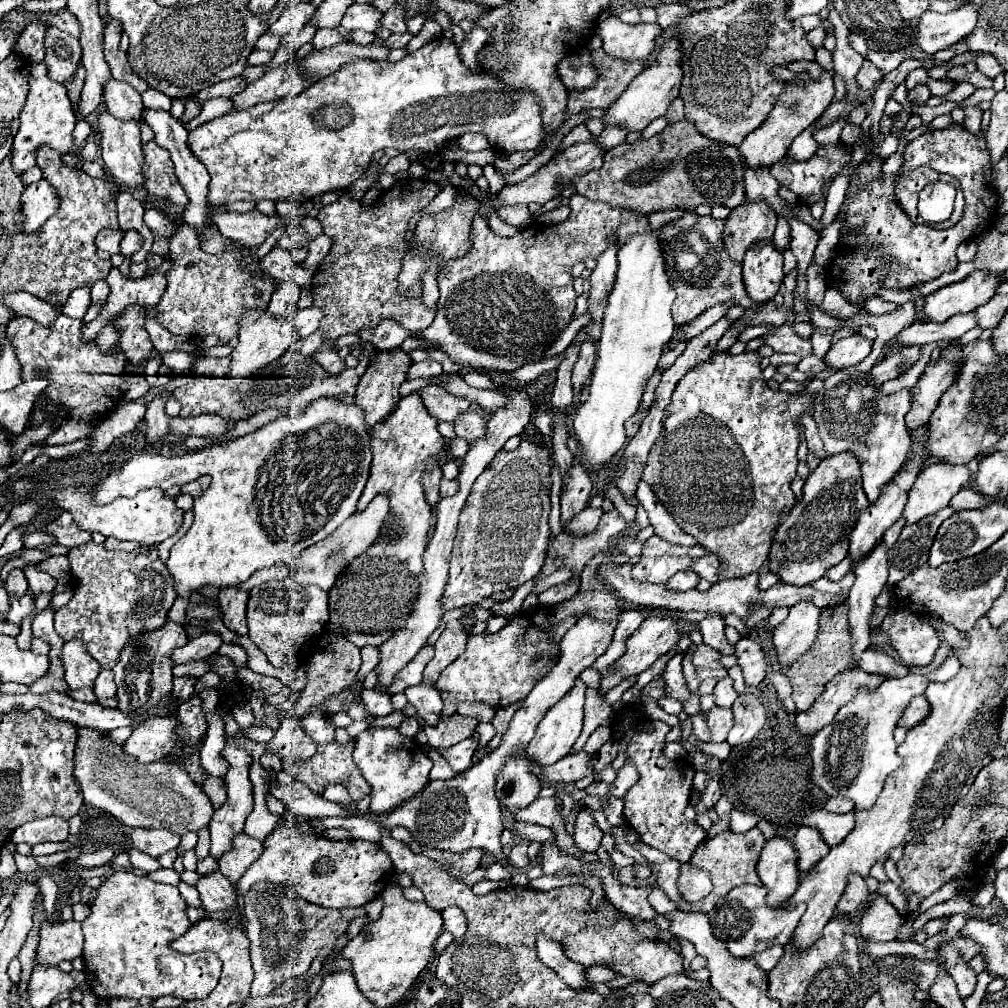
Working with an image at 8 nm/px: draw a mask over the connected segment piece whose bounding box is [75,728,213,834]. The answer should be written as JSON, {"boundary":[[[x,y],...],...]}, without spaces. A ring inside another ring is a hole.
{"boundary":[[[79,730],[75,778],[81,782],[85,804],[113,814],[119,822],[131,828],[165,828],[173,834],[185,834],[189,830],[197,832],[201,826],[209,824],[213,816],[211,800],[179,764],[167,760],[139,764],[123,754],[119,744],[101,740],[101,730]]]}

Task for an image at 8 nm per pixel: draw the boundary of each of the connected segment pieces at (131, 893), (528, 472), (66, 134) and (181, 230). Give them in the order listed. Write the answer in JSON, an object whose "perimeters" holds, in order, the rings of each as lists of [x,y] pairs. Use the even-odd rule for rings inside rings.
{"perimeters":[[[[129,870],[113,872],[101,886],[97,888],[97,898],[91,902],[91,914],[81,922],[85,946],[85,974],[91,992],[97,998],[159,998],[159,996],[175,996],[183,1000],[201,1000],[209,996],[209,992],[217,986],[221,974],[221,962],[213,952],[197,952],[197,954],[179,954],[169,948],[169,942],[191,926],[187,918],[187,904],[181,898],[177,886],[151,882],[145,876],[137,876]]],[[[523,440],[515,450],[501,450],[489,468],[475,480],[459,516],[459,530],[451,552],[449,580],[443,592],[443,610],[479,604],[493,592],[519,588],[539,574],[549,544],[549,490],[551,452]]],[[[33,64],[31,74],[29,74],[29,94],[25,98],[25,104],[21,108],[19,116],[19,132],[13,140],[11,148],[11,166],[17,174],[23,174],[25,170],[35,166],[37,150],[41,146],[49,146],[55,152],[67,154],[73,148],[73,128],[75,128],[75,114],[71,108],[71,102],[67,98],[67,90],[47,78],[47,66]]],[[[179,224],[169,238],[169,260],[171,268],[165,272],[167,288],[155,308],[157,322],[171,334],[185,338],[215,334],[219,344],[227,344],[231,338],[237,338],[237,324],[245,312],[267,310],[273,284],[245,272],[239,252],[231,250],[223,258],[205,254],[199,248],[197,234],[189,228],[189,224]]]]}

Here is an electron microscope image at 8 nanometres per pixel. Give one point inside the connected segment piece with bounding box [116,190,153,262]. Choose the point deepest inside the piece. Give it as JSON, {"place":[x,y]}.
{"place":[130,210]}

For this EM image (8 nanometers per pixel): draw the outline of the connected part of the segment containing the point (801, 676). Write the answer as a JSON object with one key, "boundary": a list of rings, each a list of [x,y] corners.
{"boundary":[[[839,604],[835,608],[823,608],[821,616],[819,616],[819,632],[817,632],[817,640],[813,642],[813,646],[797,660],[793,662],[793,666],[785,672],[787,678],[791,680],[793,686],[793,700],[797,710],[807,710],[811,708],[811,704],[815,702],[815,698],[823,692],[825,684],[841,670],[845,670],[851,664],[851,646],[853,640],[849,636],[849,628],[847,628],[847,606]]]}

